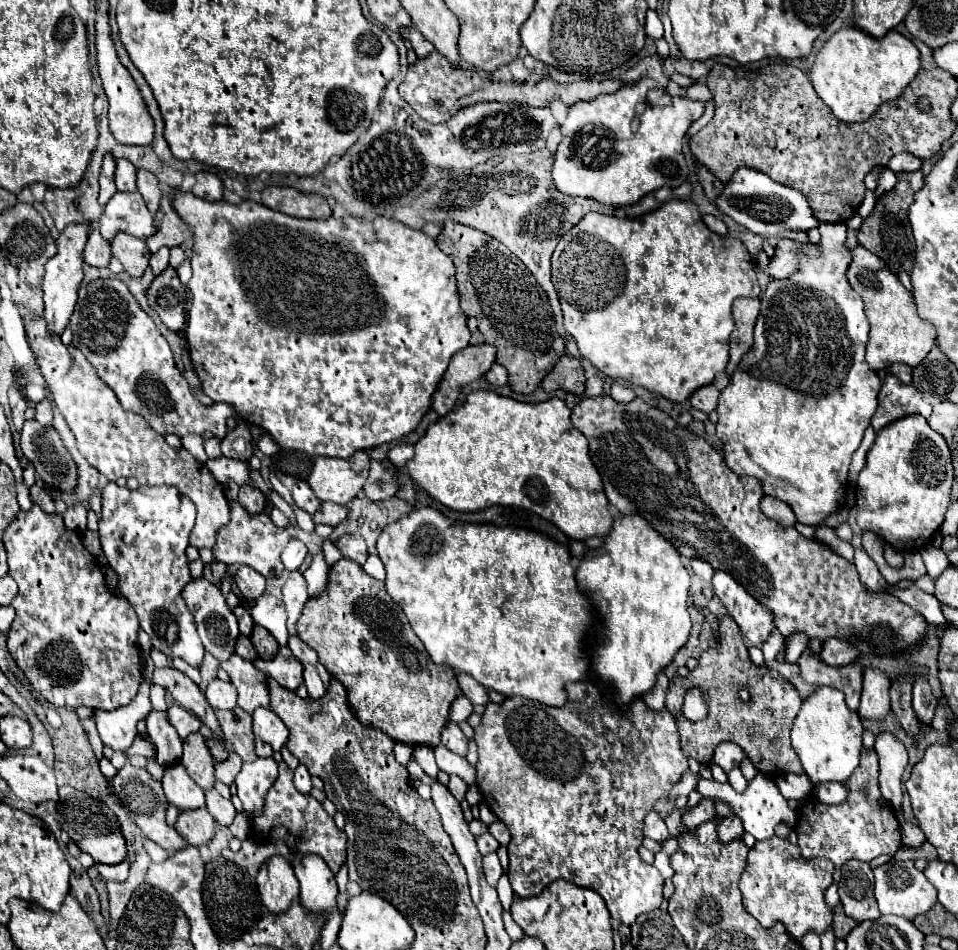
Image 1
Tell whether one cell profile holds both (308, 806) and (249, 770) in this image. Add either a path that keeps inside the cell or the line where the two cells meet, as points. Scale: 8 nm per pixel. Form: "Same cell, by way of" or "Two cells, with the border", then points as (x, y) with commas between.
Two cells, with the border (250, 817), (254, 817), (256, 813), (260, 813), (260, 811), (263, 809), (265, 796), (269, 793), (269, 788), (273, 786), (278, 776), (278, 763)

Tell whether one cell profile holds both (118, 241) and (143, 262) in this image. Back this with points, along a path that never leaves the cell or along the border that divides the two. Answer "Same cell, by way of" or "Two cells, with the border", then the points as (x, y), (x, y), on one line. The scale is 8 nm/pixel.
Same cell, by way of (125, 256)

